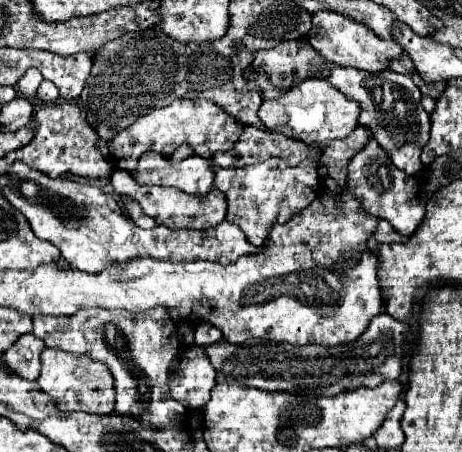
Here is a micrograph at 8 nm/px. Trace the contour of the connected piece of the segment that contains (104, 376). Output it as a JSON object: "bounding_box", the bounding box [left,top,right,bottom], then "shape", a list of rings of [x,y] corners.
{"bounding_box":[38,348,114,414],"shape":[[[46,348],[40,356],[42,370],[38,376],[38,386],[44,394],[54,398],[58,410],[62,412],[90,412],[90,414],[110,414],[114,410],[114,380],[110,370],[92,360],[86,354],[70,354],[54,348]]]}

